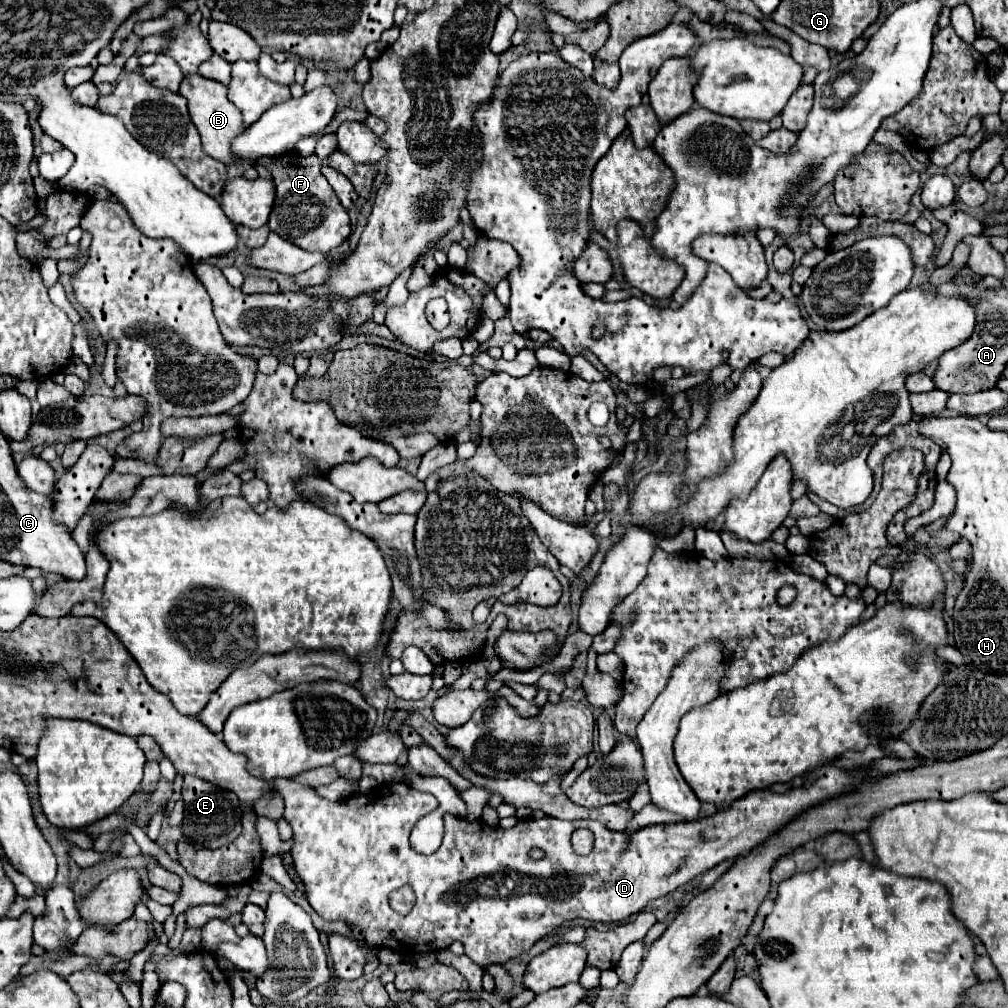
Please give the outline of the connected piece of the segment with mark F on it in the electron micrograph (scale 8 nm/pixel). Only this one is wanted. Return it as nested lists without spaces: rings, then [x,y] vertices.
[[[281,155],[281,157],[261,159],[259,163],[269,167],[277,187],[275,207],[267,223],[273,233],[295,243],[305,251],[321,251],[325,255],[337,249],[349,237],[351,221],[347,209],[339,203],[335,191],[323,177],[321,159],[317,155],[309,155],[309,157]]]

